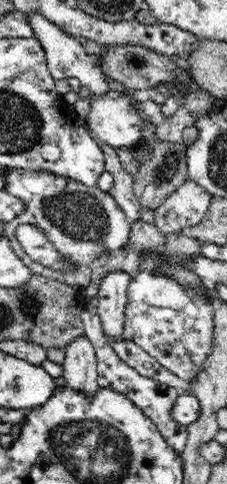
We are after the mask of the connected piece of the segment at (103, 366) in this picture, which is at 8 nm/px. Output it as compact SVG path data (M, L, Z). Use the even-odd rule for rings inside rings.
M86 302L85 308L80 314L86 338L92 342L96 352L97 382L100 384L100 388L105 387L126 394L126 397L134 402L134 405L158 427L166 442L181 455L187 443L188 431L186 426L180 426L172 420L172 406L175 399L179 396L176 388L168 387L168 385L164 385L160 381L140 375L133 367L126 365L126 362L117 356L117 353L111 346L112 341L109 341L104 335L97 307L93 307L92 304Z

